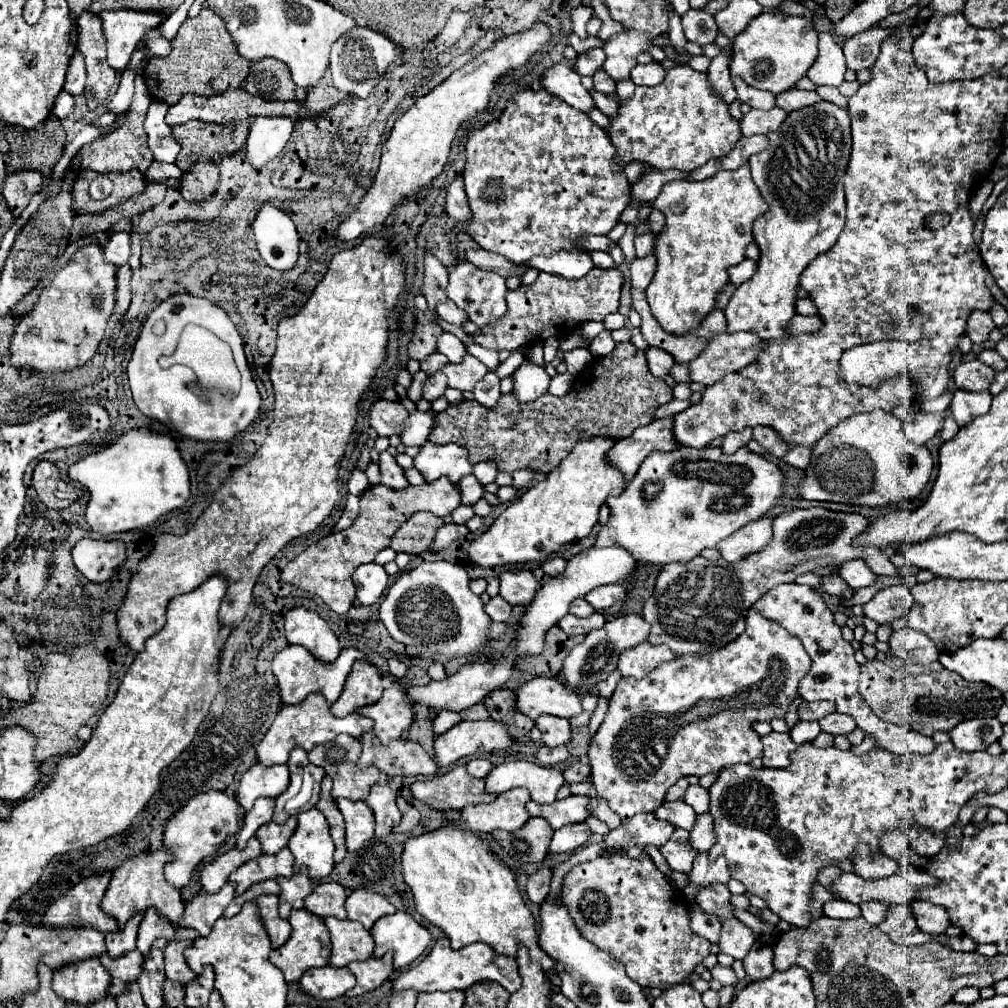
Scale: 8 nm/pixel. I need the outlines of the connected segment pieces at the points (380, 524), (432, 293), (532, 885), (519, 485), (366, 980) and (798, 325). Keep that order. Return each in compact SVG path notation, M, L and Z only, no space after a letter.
M443 477L433 483L423 483L419 487L405 487L399 491L383 489L383 485L371 485L361 495L361 511L353 525L345 531L327 535L317 543L309 545L301 555L285 565L281 579L301 587L303 591L319 595L335 613L347 613L355 601L355 585L351 581L353 571L361 563L371 563L381 549L387 549L395 531L417 511L429 511L437 517L449 515L461 501L457 485L445 481Z
M425 249L425 271L423 271L423 295L427 299L429 309L433 311L433 305L441 301L449 301L445 297L445 285L447 285L447 267Z
M541 867L533 875L529 875L525 891L533 903L539 905L547 897L549 885L551 885L551 875L553 875L553 871L549 867Z
M519 469L519 471L513 471L511 475L513 475L513 483L511 483L511 487L515 487L515 489L523 489L523 487L527 487L527 485L535 479L535 473L529 471L529 469Z
M387 953L383 957L369 957L365 961L353 961L347 965L347 969L357 977L357 985L347 991L347 997L357 997L367 991L377 989L383 981L389 979L393 973L393 953Z
M797 315L793 317L793 321L789 323L789 327L785 329L787 335L799 335L799 333L813 333L821 327L821 319L815 315L815 317L803 317L803 315Z

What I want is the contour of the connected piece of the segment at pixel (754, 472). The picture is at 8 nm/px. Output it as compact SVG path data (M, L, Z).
M679 447L669 453L651 453L643 461L633 481L627 483L625 491L617 497L607 499L611 517L601 527L595 547L623 545L637 561L647 561L655 565L685 563L697 557L701 549L715 547L719 541L733 535L743 525L761 519L775 505L781 489L781 469L759 455L749 453L747 447L737 449L733 455L721 453L719 447Z

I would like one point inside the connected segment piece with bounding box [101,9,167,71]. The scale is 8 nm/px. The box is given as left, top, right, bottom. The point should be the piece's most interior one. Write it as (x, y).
(124, 29)

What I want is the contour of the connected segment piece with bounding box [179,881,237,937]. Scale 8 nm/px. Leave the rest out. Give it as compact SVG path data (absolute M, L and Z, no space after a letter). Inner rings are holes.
M227 883L219 893L201 891L185 905L185 915L181 917L181 927L197 929L201 937L209 935L213 923L223 915L225 907L235 899L235 883Z

